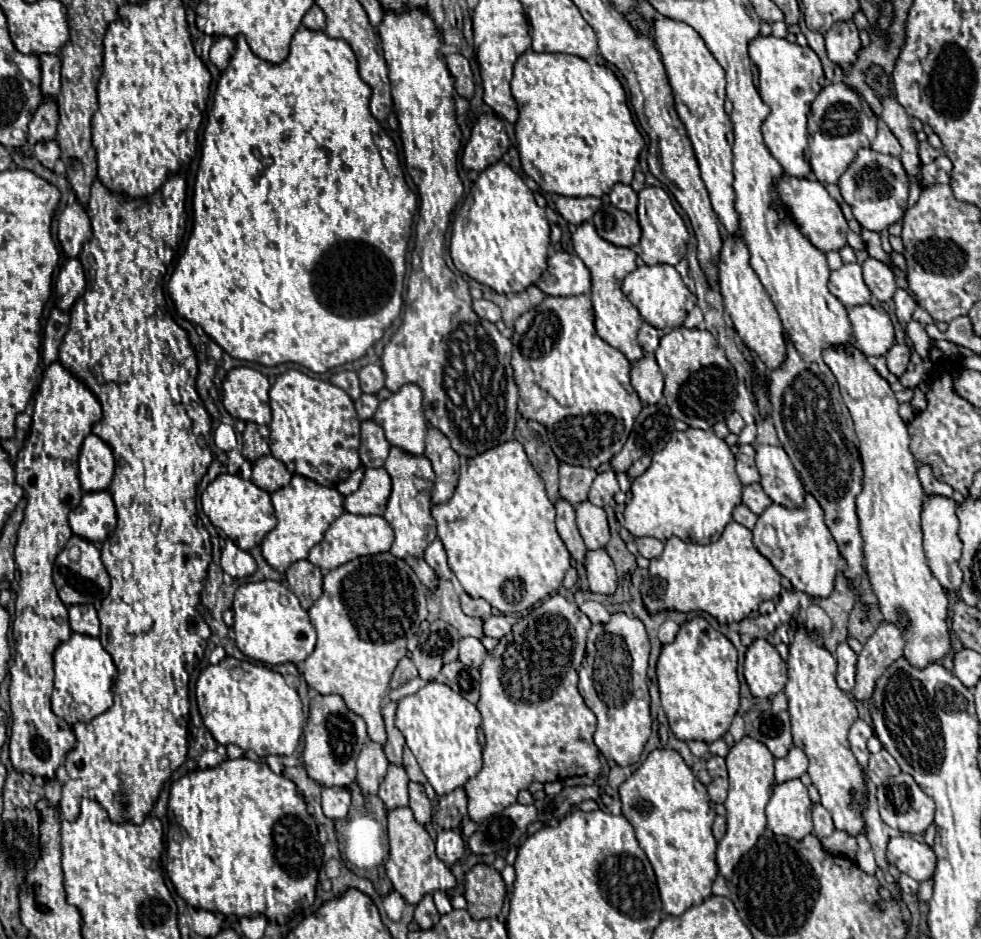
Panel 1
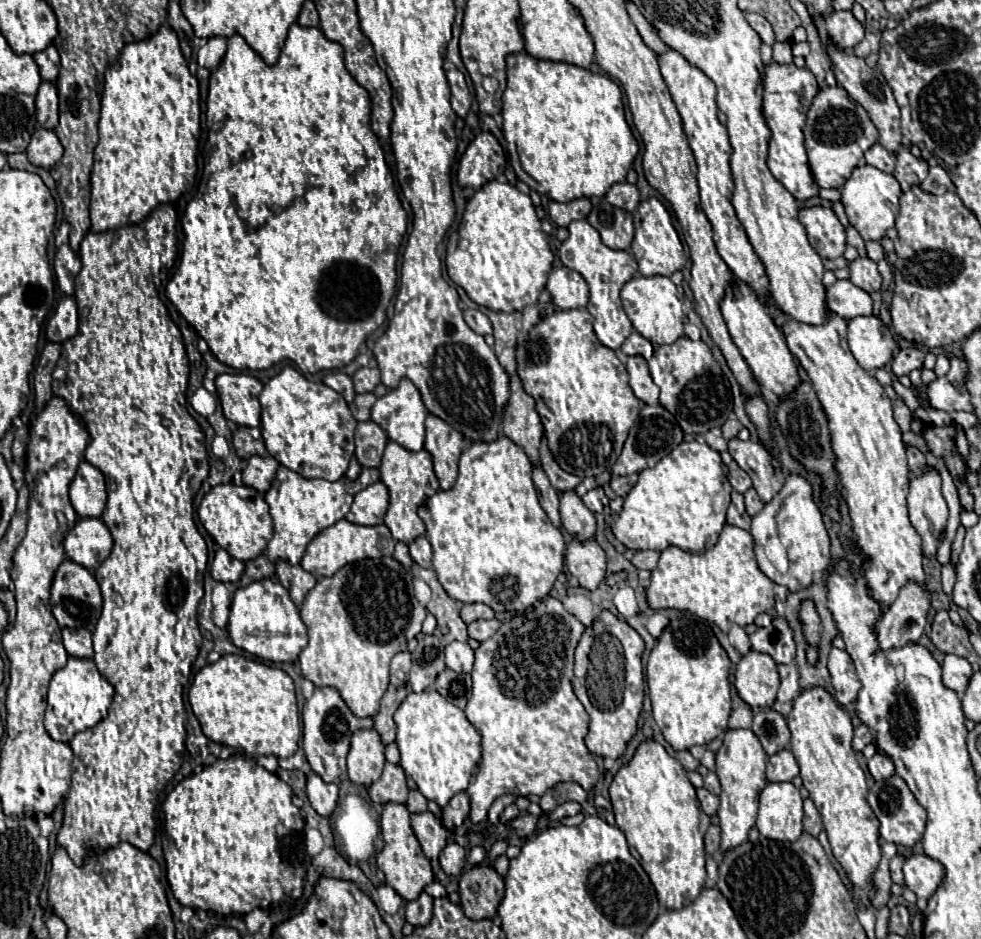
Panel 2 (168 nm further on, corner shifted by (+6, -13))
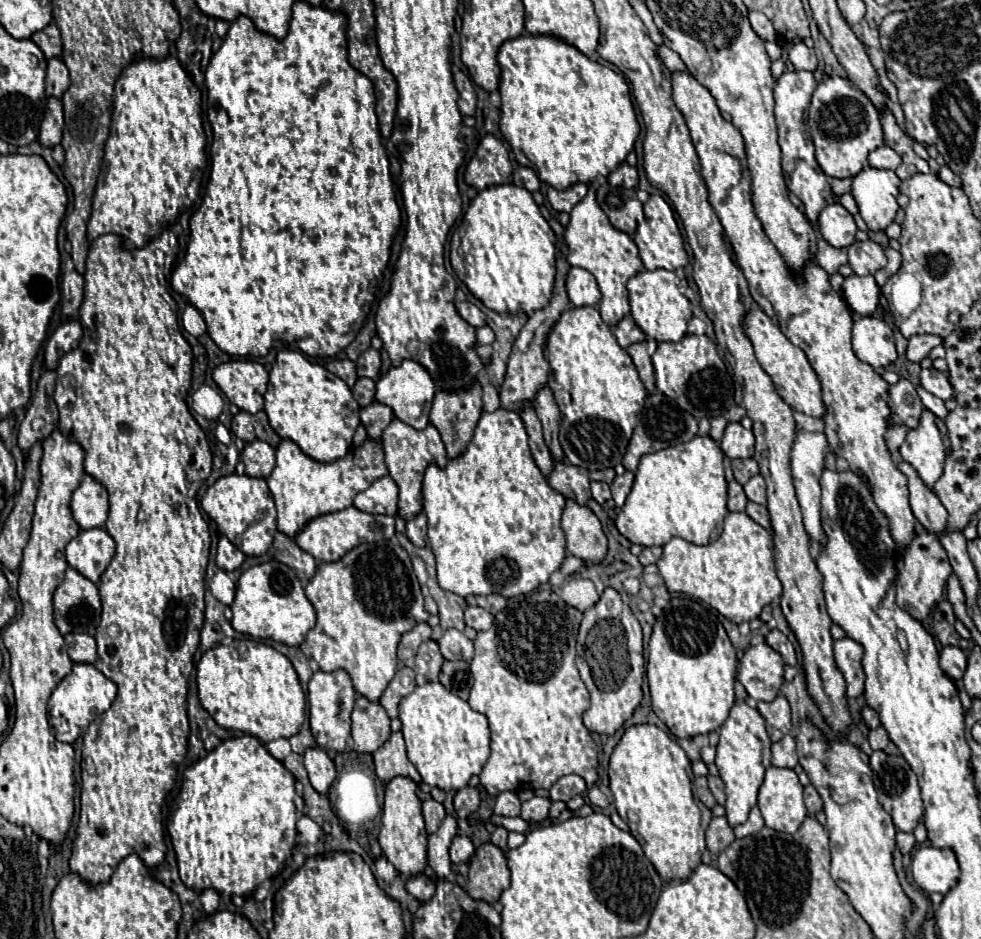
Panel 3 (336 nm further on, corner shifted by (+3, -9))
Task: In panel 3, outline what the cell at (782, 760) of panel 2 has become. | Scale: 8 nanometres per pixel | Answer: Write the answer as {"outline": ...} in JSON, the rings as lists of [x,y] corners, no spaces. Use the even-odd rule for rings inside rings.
{"outline":[[[785,735],[781,741],[773,743],[771,765],[789,767],[789,769],[793,769],[797,765],[797,749],[795,749],[795,737],[793,735]]]}

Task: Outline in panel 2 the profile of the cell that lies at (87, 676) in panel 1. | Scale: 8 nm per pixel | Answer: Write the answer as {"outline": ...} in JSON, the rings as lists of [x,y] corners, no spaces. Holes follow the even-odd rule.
{"outline":[[[68,657],[68,663],[52,675],[48,689],[48,707],[44,717],[44,727],[52,739],[68,743],[76,733],[86,731],[106,717],[108,705],[112,701],[114,687],[104,679],[92,659]]]}

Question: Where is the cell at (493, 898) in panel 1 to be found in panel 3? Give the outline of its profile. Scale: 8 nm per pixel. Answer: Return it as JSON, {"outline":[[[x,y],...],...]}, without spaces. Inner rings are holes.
{"outline":[[[493,843],[479,845],[469,863],[465,891],[473,899],[495,903],[507,887],[509,887],[509,867],[505,853]]]}

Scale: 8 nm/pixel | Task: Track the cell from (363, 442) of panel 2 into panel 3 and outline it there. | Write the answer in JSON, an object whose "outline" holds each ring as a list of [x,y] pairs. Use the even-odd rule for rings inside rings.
{"outline":[[[373,401],[371,405],[361,409],[361,423],[367,429],[367,435],[373,439],[381,437],[383,429],[389,425],[391,419],[393,419],[393,411],[379,401]]]}

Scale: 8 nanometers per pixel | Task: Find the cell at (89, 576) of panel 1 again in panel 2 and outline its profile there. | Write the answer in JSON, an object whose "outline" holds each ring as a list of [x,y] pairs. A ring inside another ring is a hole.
{"outline":[[[64,559],[52,581],[50,605],[52,605],[52,615],[56,617],[60,627],[86,627],[92,631],[102,613],[102,595],[94,575],[86,567],[74,563],[72,559]]]}

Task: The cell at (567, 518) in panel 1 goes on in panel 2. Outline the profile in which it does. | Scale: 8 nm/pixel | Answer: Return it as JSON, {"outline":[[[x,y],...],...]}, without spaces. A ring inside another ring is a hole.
{"outline":[[[534,469],[532,473],[532,479],[534,479],[534,485],[538,489],[538,497],[540,497],[540,505],[542,509],[546,511],[546,515],[550,517],[552,525],[556,529],[562,529],[562,523],[560,523],[560,511],[558,511],[558,505],[560,505],[560,499],[558,499],[558,493],[552,489],[548,477],[544,475],[542,469]]]}

